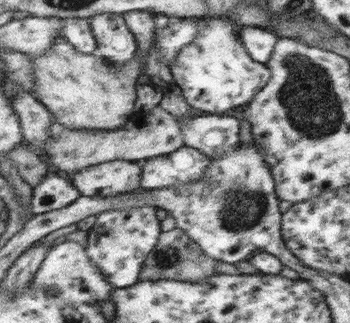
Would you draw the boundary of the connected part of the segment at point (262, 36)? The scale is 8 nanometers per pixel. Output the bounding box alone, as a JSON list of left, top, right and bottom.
[238,25,279,64]

